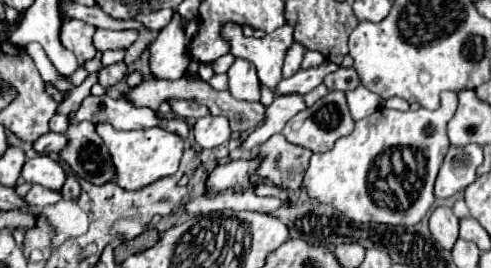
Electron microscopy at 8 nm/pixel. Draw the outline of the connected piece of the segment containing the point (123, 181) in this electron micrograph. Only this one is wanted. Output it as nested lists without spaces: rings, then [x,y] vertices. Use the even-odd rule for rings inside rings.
[[[100,123],[96,125],[96,133],[102,137],[112,155],[112,163],[116,167],[116,183],[128,191],[136,191],[144,185],[154,183],[156,179],[176,173],[184,151],[184,139],[162,127],[150,127],[140,131],[116,131],[112,125]]]

